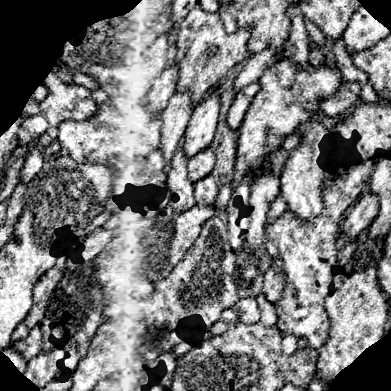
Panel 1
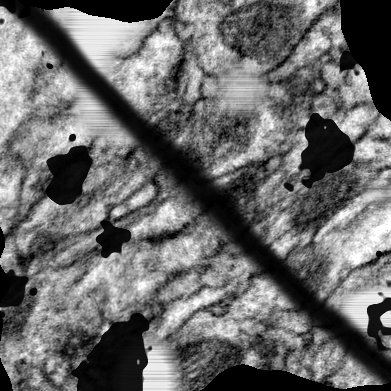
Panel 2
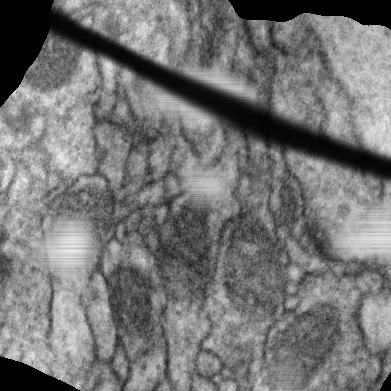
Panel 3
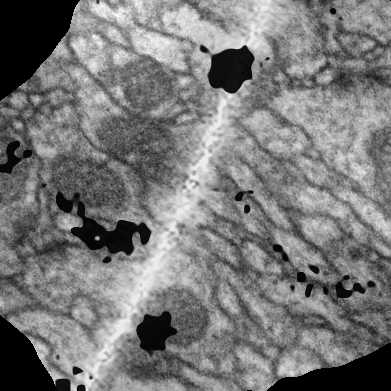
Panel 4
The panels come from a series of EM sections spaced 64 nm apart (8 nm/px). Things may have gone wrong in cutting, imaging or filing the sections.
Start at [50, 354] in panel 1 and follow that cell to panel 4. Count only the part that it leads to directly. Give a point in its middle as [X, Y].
[91, 51]

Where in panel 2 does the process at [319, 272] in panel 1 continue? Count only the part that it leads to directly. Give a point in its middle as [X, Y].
[131, 88]

